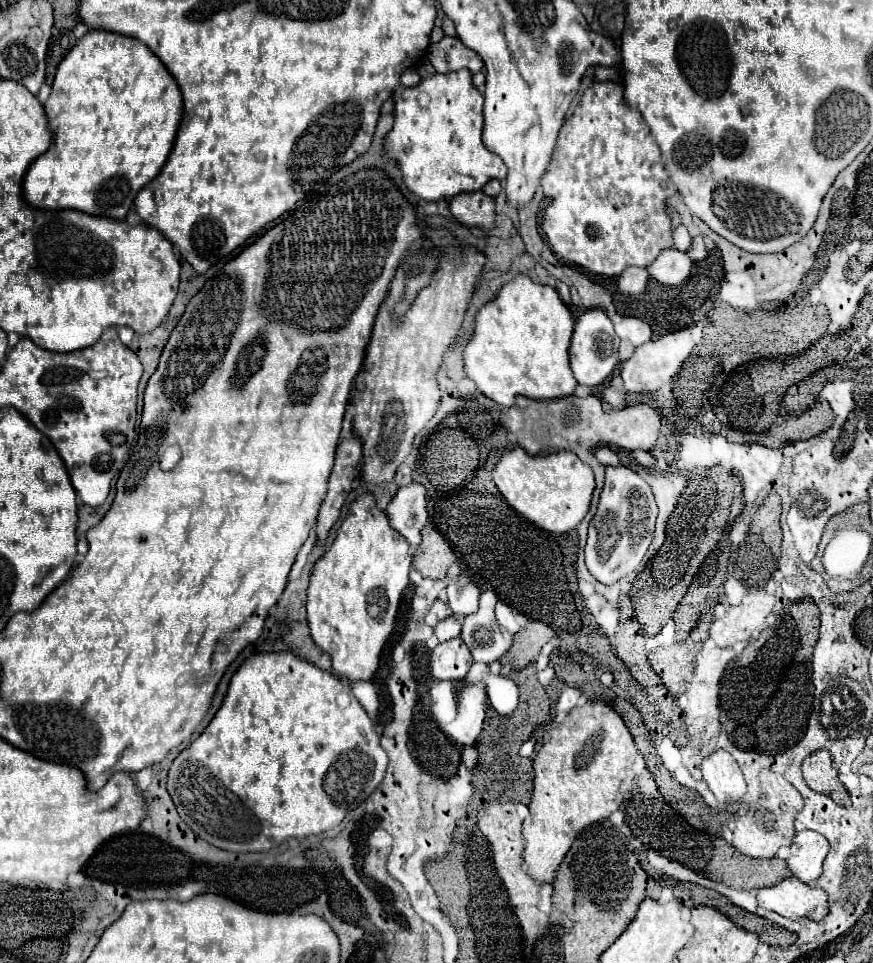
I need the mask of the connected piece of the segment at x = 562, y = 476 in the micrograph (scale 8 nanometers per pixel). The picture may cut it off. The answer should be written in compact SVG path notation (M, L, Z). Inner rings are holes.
M513 448L497 462L493 470L493 482L501 490L503 498L521 516L551 534L565 534L583 520L595 488L591 468L569 450L561 450L549 456L529 456L521 448Z

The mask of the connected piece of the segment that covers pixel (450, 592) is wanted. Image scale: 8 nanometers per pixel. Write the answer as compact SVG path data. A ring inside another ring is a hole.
M457 576L455 580L449 582L447 586L447 604L453 614L467 616L477 610L479 602L479 588L473 584L467 576Z

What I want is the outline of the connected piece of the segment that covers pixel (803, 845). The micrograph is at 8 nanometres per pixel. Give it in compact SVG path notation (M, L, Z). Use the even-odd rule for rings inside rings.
M813 830L795 832L787 866L795 878L799 878L805 884L811 884L821 874L821 864L827 856L827 850L829 842L823 834Z

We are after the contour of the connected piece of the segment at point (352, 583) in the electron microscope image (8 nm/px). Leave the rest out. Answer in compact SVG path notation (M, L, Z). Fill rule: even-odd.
M371 492L357 496L349 510L351 514L345 518L345 522L337 530L335 542L317 560L313 574L309 578L307 622L309 622L309 630L315 644L327 654L331 654L335 674L347 676L349 680L371 680L379 668L381 648L393 632L393 622L395 622L399 600L401 600L401 592L409 584L411 554L409 554L409 542L398 534L397 530L389 526L389 518L377 506L375 496ZM371 606L375 606L375 616L371 616L369 612Z

